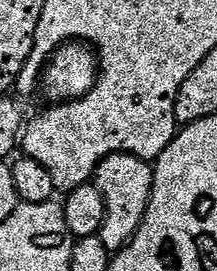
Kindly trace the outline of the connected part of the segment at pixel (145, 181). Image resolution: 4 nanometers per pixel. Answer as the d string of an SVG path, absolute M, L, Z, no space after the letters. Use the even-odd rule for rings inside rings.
M116 153L99 163L95 183L99 187L99 195L103 195L103 201L107 203L107 219L103 219L99 236L109 254L116 255L128 247L131 239L135 239L143 223L143 215L147 215L153 194L153 165L130 153Z

